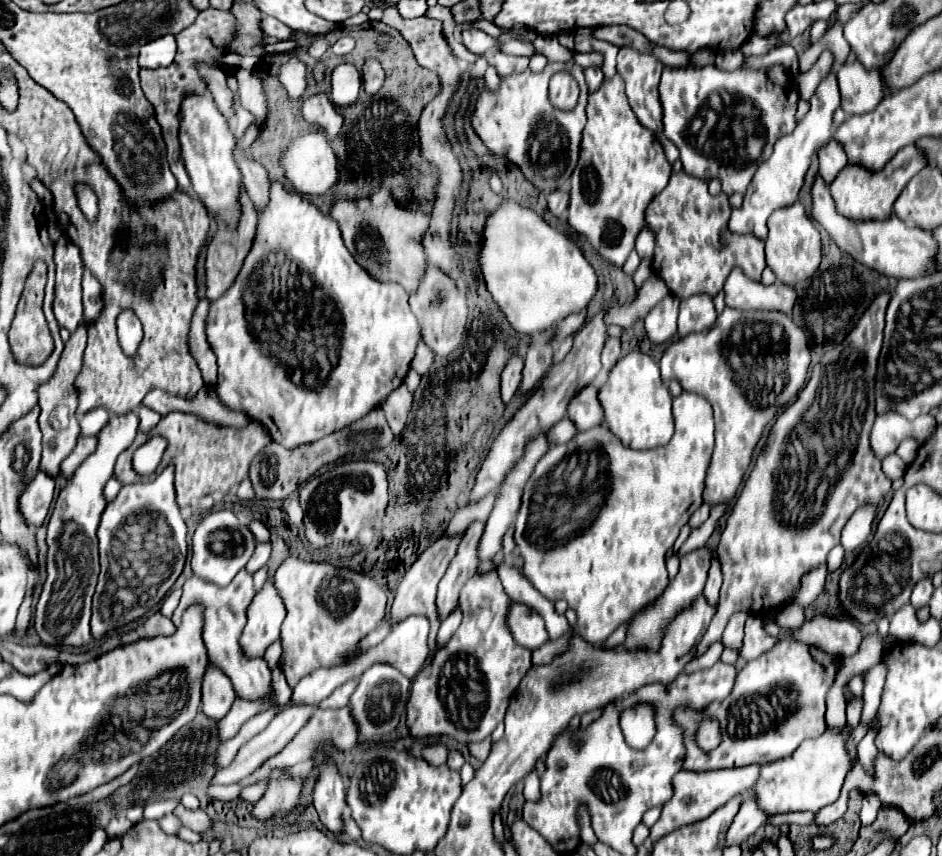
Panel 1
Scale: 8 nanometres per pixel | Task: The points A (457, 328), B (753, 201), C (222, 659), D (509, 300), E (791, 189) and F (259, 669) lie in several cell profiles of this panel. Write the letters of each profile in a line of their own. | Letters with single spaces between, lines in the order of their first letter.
A
B E
C F
D

